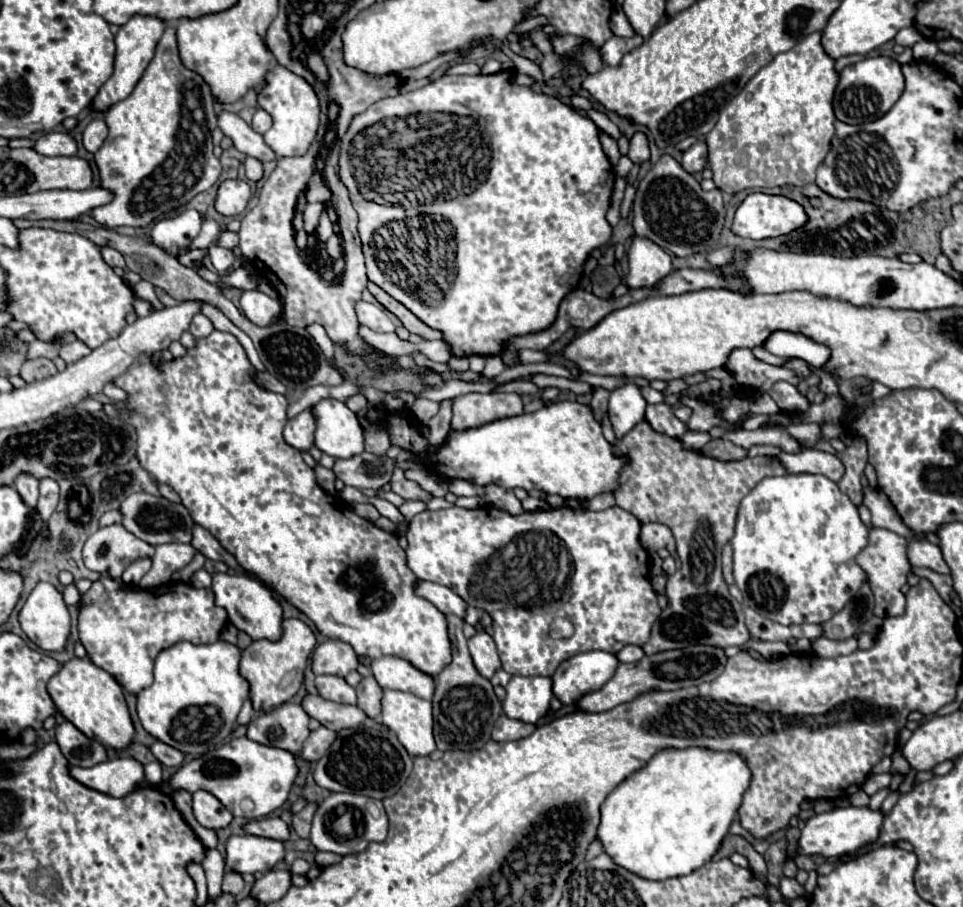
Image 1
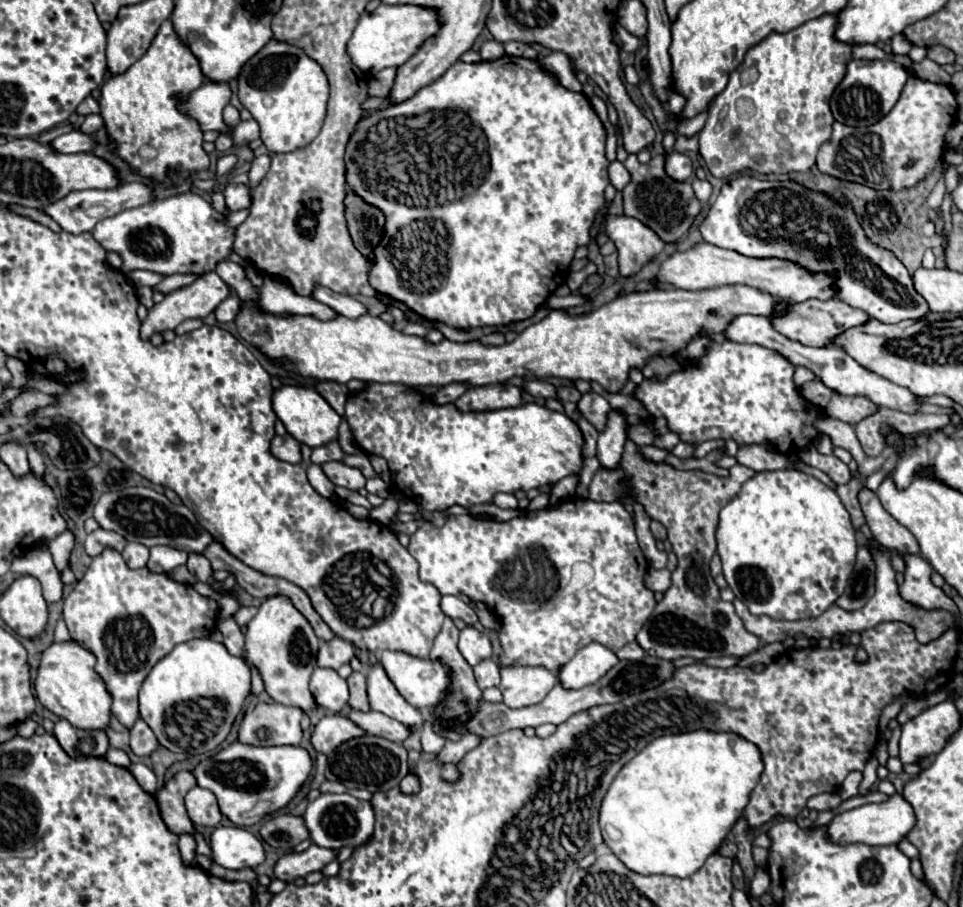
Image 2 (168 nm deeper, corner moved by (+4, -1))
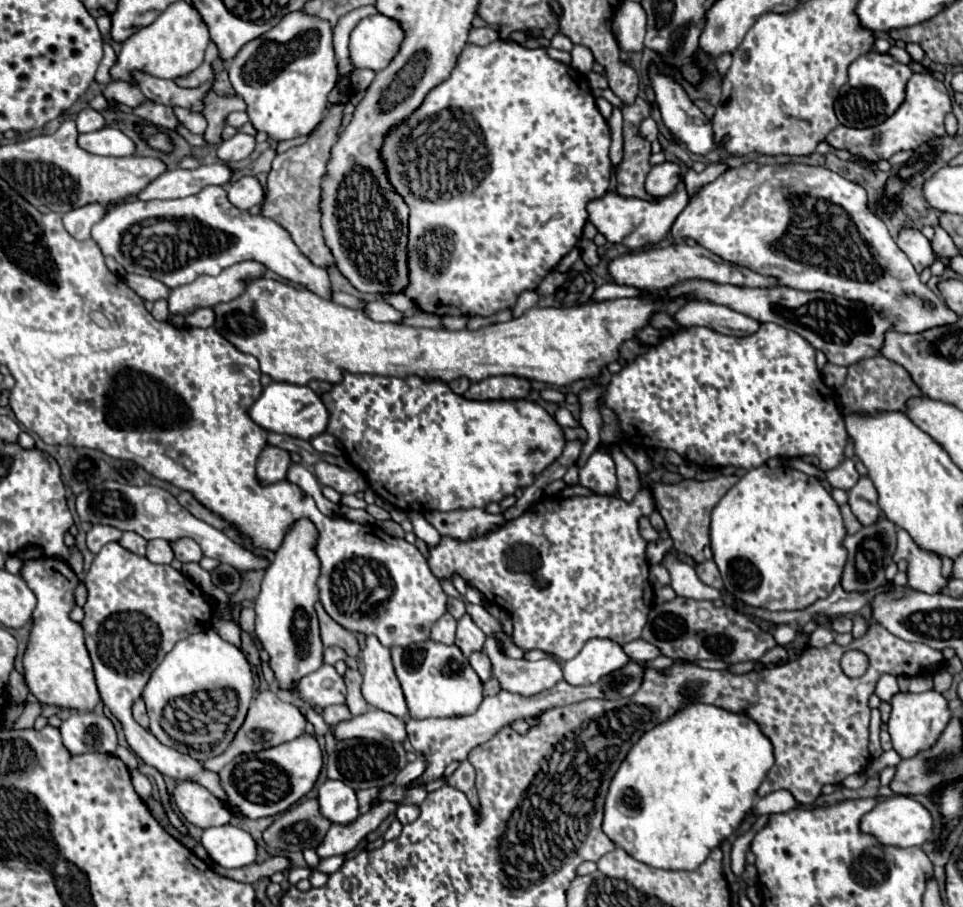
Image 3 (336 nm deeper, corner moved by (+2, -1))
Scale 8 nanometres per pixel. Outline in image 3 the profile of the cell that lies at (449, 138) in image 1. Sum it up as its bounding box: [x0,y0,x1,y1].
[382,39,610,315]

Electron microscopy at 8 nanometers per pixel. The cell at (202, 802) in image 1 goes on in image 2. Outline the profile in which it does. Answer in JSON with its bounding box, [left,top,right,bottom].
[186,789,222,827]

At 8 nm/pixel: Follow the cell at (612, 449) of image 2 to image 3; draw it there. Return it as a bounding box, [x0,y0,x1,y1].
[578,451,618,495]

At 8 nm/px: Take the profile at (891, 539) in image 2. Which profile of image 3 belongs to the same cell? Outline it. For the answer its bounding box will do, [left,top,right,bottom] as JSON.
[848,477,878,525]

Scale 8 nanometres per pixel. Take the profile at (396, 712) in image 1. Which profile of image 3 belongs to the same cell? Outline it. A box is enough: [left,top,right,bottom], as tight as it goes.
[360,635,408,719]

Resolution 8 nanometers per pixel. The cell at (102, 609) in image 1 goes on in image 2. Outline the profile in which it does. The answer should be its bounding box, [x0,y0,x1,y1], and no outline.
[64,549,218,729]

